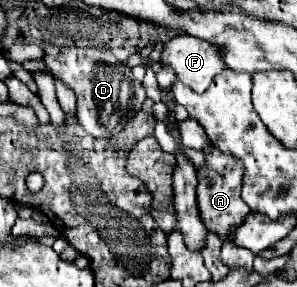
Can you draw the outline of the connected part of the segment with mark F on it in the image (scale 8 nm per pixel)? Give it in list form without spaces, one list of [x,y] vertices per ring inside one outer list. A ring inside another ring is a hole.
[[[177,35],[165,43],[161,65],[175,73],[177,81],[203,93],[211,79],[225,69],[219,49],[191,35]]]

